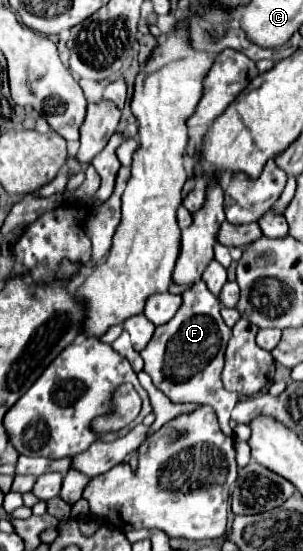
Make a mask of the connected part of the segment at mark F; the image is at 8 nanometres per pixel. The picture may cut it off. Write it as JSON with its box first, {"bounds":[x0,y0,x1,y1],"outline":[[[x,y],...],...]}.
{"bounds":[140,280,238,436],"outline":[[[196,280],[188,290],[182,292],[182,306],[174,318],[162,326],[156,326],[152,340],[140,352],[144,360],[144,372],[150,374],[154,386],[162,390],[172,402],[198,402],[212,406],[218,414],[220,429],[232,436],[230,412],[238,402],[234,392],[228,392],[220,384],[220,372],[224,366],[224,350],[232,330],[220,316],[220,302],[208,290],[202,280]]]}

